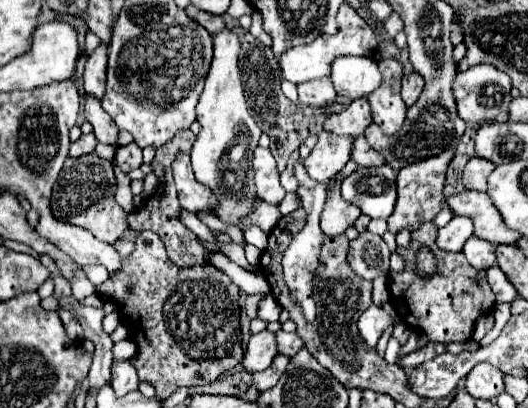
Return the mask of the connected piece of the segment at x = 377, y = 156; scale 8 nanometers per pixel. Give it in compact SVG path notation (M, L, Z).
M363 135L355 137L353 141L353 153L351 153L351 161L355 161L361 167L371 167L371 165L385 165L385 159L381 153L373 151L369 147L369 143L365 141Z

